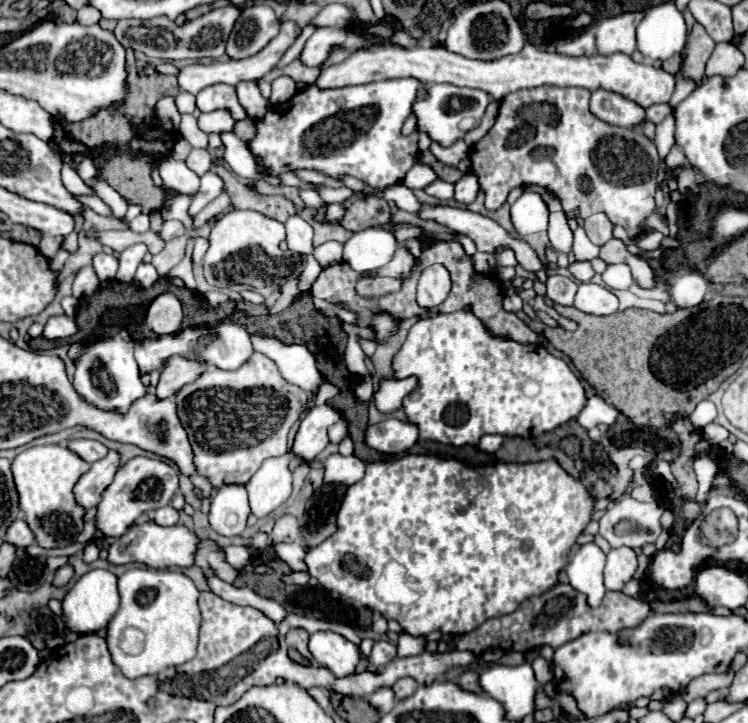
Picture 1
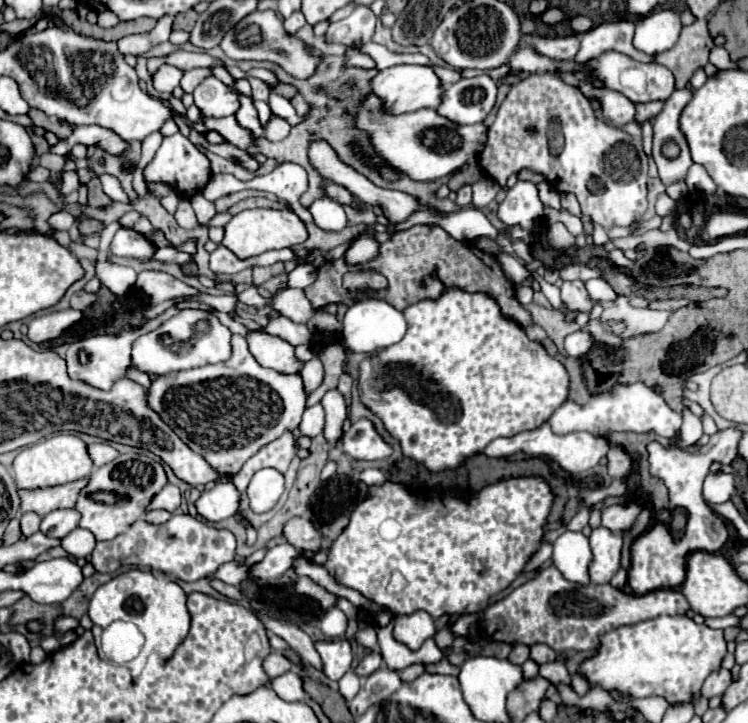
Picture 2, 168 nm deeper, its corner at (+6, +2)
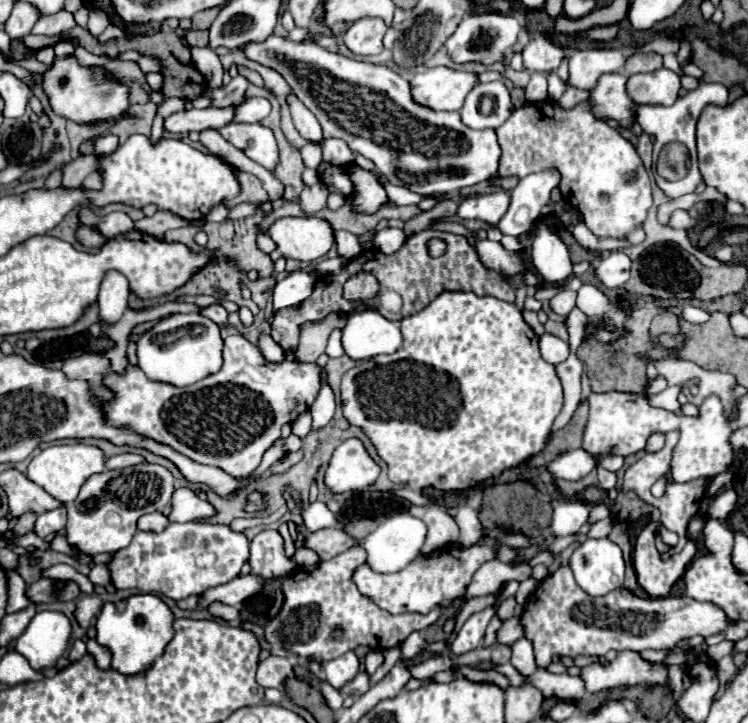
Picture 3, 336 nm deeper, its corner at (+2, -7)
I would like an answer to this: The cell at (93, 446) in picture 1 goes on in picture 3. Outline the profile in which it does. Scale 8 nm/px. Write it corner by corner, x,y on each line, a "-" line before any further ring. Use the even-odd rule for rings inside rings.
118,454
118,456
112,456
106,460
106,468
116,470
116,468
128,468
128,466
142,464
142,462
146,462
146,460
140,454

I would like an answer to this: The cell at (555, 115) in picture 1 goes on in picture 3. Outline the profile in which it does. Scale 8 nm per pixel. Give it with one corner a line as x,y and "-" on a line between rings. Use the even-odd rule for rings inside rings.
550,100
526,104
522,108
516,108
512,116
496,130
496,134
502,148
500,176
524,178
532,172
540,172
556,166
562,174
560,190
564,200
584,214
586,226
592,230
592,234
600,238
604,236
622,238
646,220
648,208
652,206
652,192
650,192
648,172
640,156
636,154
636,148
618,130
610,128
608,124
602,124
600,120
594,120
590,112
582,112
582,104
578,104
572,110
564,110
558,104
552,104

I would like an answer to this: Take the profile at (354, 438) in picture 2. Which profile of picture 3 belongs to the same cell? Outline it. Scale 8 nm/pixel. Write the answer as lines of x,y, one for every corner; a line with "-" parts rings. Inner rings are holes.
358,438
344,440
332,454
324,470
324,486
332,494
358,492
374,484
380,474
376,462
368,456

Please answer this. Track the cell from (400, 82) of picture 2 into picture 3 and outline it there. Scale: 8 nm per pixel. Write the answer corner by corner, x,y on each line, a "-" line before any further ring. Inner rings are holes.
444,66
418,70
410,82
414,100
434,110
460,110
466,94
476,84
478,74

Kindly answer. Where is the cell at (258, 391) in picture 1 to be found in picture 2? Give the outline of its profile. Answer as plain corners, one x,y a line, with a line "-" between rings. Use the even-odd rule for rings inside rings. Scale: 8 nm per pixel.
234,335
232,357
228,361
158,377
148,389
148,403
194,453
202,455
210,463
212,469
216,469
222,477
234,477
264,445
278,439
284,431
298,429
306,409
306,393
300,375
278,375
276,371
264,369
250,355
246,339
242,335

